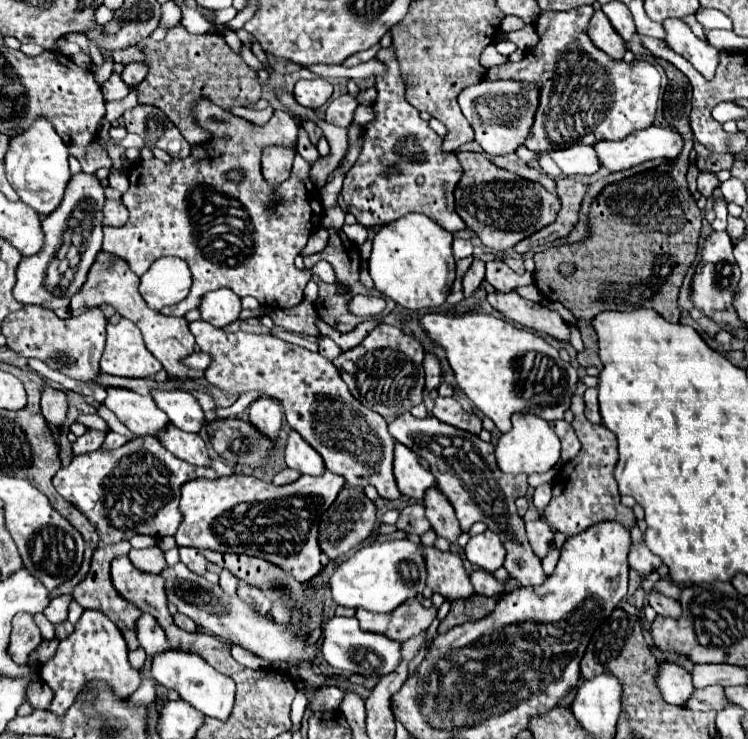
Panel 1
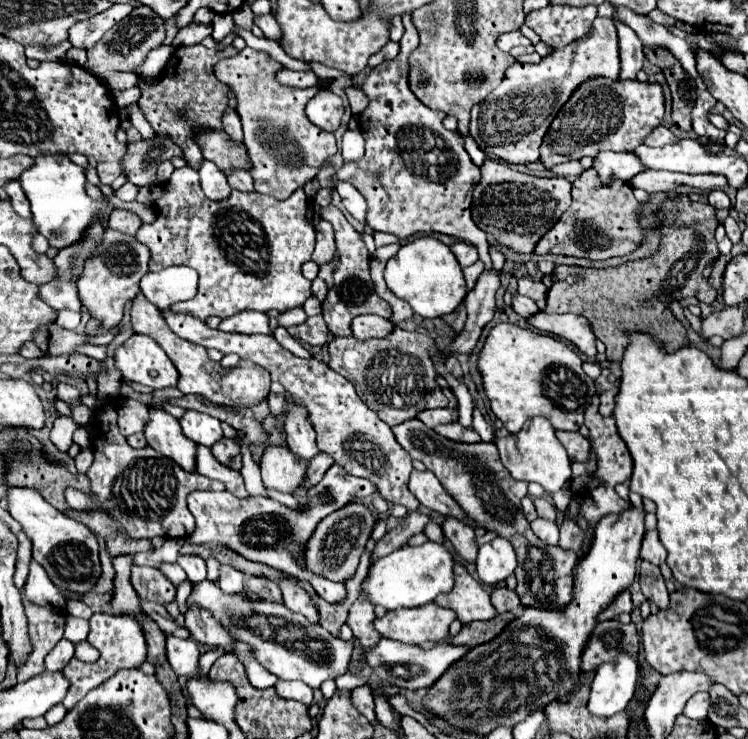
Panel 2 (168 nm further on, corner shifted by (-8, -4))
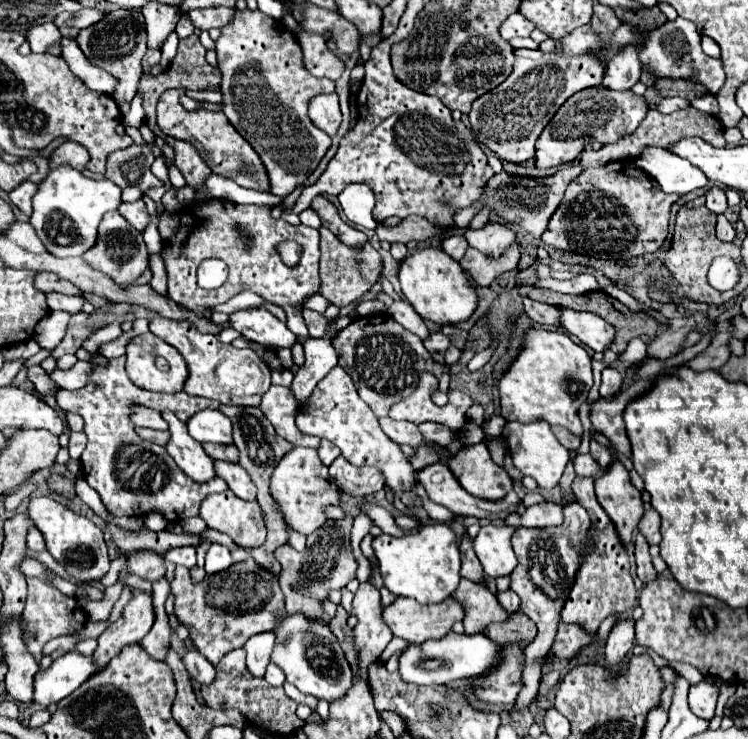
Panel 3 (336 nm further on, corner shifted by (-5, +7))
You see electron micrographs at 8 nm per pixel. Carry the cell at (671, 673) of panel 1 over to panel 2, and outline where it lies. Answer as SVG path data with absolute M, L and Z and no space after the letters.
M697 692L685 706L685 716L693 718L693 720L709 720L707 712L709 712L711 700L709 700L709 692Z

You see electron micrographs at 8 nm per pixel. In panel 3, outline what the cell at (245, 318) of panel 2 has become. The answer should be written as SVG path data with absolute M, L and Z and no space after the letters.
M256 307L256 309L242 309L236 313L230 313L228 323L246 339L258 341L262 345L272 347L292 347L296 343L296 335L276 319L268 309Z

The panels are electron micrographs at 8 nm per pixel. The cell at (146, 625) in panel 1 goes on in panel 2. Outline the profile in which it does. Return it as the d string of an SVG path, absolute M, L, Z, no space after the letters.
M177 636L167 638L167 660L175 674L183 680L191 680L191 676L199 678L199 650L193 640L183 640Z

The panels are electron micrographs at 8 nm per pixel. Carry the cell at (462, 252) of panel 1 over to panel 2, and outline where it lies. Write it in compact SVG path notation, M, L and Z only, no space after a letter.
M457 240L455 244L451 244L451 252L455 254L455 258L457 258L461 268L467 268L467 266L477 262L477 248L473 244Z

